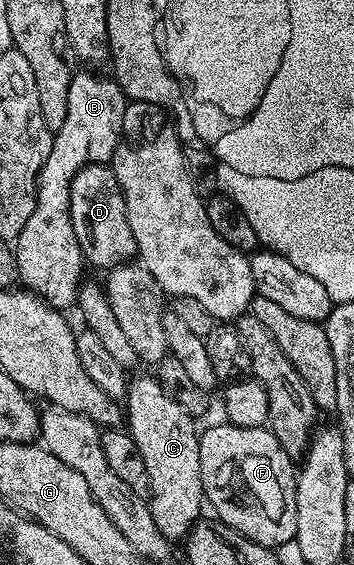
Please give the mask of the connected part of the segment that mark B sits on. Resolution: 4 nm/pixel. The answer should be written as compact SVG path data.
M78 70L74 73L68 94L68 118L64 120L64 126L53 133L52 150L38 176L38 205L16 241L21 283L26 283L23 285L51 308L59 310L73 309L77 305L78 290L84 283L84 257L70 213L70 187L74 175L88 164L113 161L114 151L124 139L122 127L128 97L117 80L109 75L97 76L94 72L97 71Z

